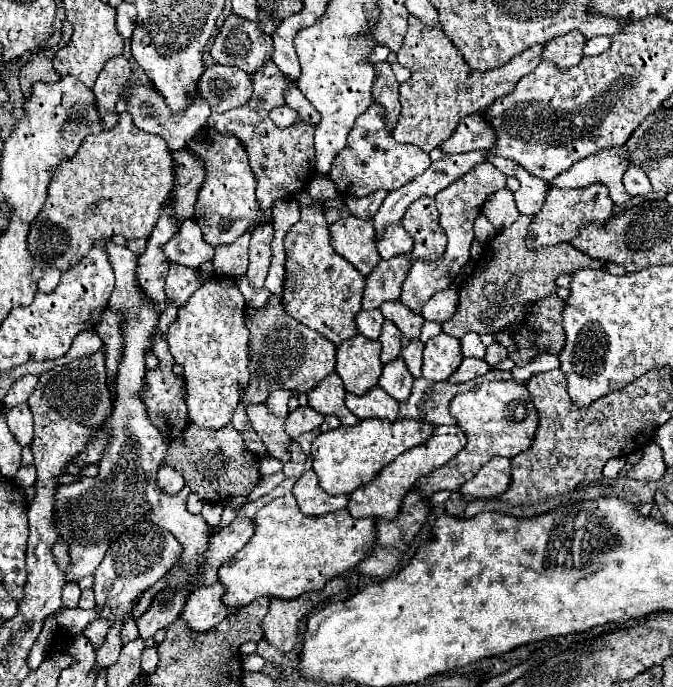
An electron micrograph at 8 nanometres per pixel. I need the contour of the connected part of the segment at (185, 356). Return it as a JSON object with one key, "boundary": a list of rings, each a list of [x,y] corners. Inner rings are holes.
{"boundary":[[[212,278],[196,290],[184,308],[178,310],[178,318],[168,326],[168,344],[176,364],[184,366],[184,382],[186,382],[186,402],[190,412],[190,422],[206,428],[222,428],[230,424],[232,414],[238,404],[238,386],[248,384],[248,328],[244,326],[244,310],[246,302],[230,278]]]}

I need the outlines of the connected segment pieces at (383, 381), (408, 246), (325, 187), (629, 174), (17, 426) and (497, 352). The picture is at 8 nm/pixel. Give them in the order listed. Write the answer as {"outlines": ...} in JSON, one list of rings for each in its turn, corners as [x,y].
{"outlines":[[[[396,358],[396,360],[392,360],[392,362],[388,362],[388,364],[384,366],[384,372],[382,372],[378,384],[380,384],[394,400],[404,402],[404,400],[408,400],[408,396],[410,396],[412,382],[414,382],[414,378],[412,378],[412,374],[408,372],[404,360],[402,360],[402,358]]],[[[392,224],[392,226],[386,226],[384,234],[380,236],[380,240],[376,242],[376,248],[380,252],[380,256],[384,260],[392,258],[392,256],[398,256],[398,254],[404,254],[404,252],[410,252],[414,246],[414,240],[412,236],[404,230],[402,224]]],[[[318,176],[310,182],[308,186],[308,192],[314,196],[314,198],[336,198],[340,194],[336,194],[336,186],[332,180],[328,180],[326,176]]],[[[628,166],[622,182],[624,182],[624,190],[630,196],[646,196],[646,194],[652,192],[652,186],[650,186],[646,172],[638,166]]],[[[26,404],[14,406],[12,410],[4,410],[8,420],[8,428],[20,446],[28,446],[32,442],[32,412]]],[[[494,342],[492,346],[488,346],[486,348],[486,362],[490,364],[490,366],[496,366],[500,360],[504,360],[508,354],[506,354],[506,348],[502,346],[502,344],[498,344],[498,342]]]]}

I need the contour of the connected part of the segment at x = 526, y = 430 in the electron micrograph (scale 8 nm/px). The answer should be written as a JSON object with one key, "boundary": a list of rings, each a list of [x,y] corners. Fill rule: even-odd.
{"boundary":[[[514,380],[484,382],[470,392],[458,394],[450,402],[450,412],[456,418],[456,424],[466,432],[468,444],[442,468],[430,472],[428,476],[422,476],[416,482],[416,488],[420,488],[420,492],[428,498],[438,490],[458,490],[464,482],[474,478],[476,472],[494,456],[514,458],[516,454],[528,450],[538,426],[538,412],[532,404],[532,396],[528,394],[524,384]]]}

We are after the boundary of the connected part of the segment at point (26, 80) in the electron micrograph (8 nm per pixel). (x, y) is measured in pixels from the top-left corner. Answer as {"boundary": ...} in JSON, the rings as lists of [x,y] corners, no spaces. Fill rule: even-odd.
{"boundary":[[[38,52],[32,56],[30,64],[26,64],[20,70],[18,80],[20,80],[20,86],[24,88],[26,96],[32,90],[32,82],[40,82],[40,80],[42,82],[56,82],[60,78],[60,74],[52,66],[52,56],[54,56],[54,52]]]}

